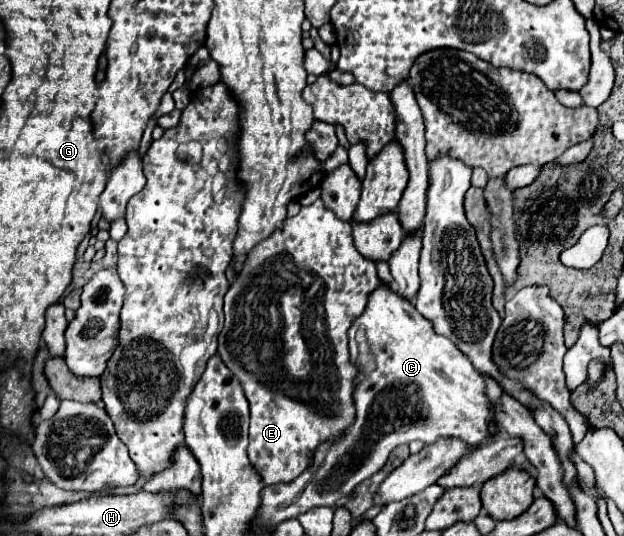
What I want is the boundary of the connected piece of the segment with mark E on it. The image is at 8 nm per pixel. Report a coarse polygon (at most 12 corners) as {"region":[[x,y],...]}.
{"region":[[323,200],[247,256],[219,356],[265,484],[355,422],[379,288]]}

